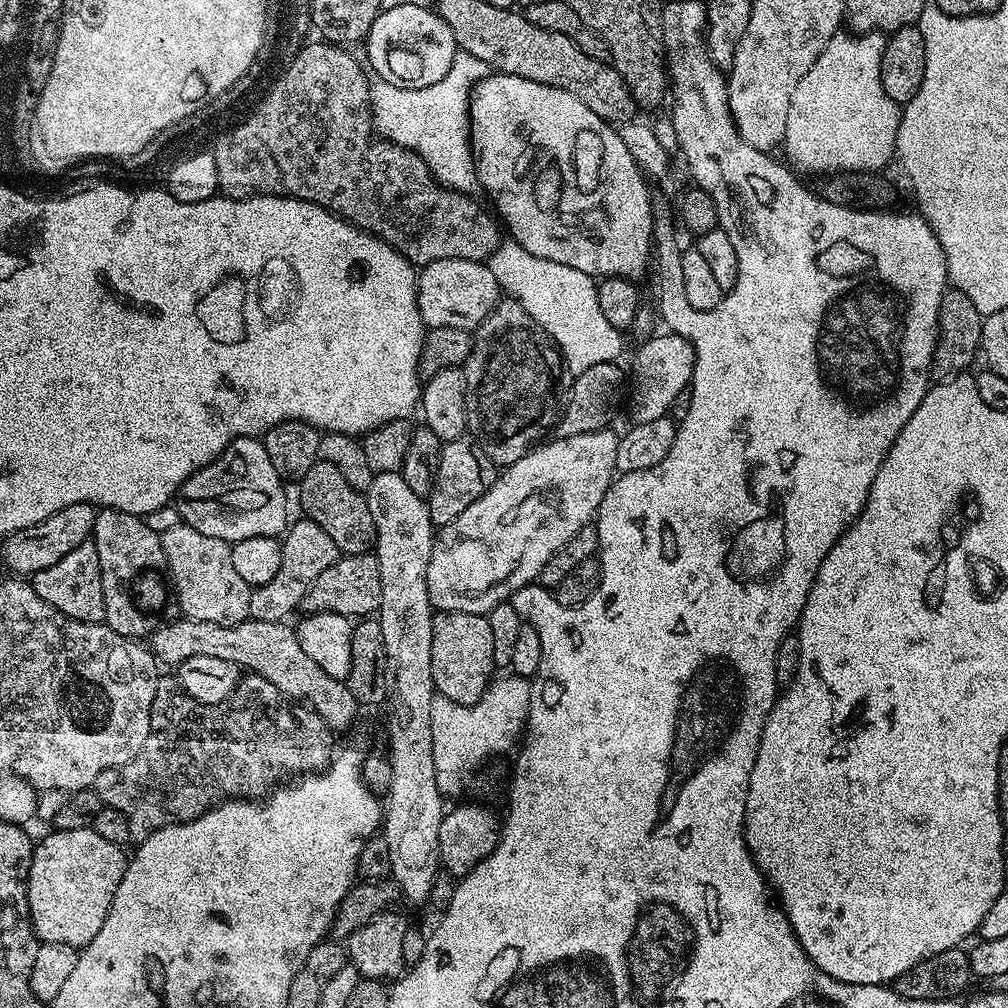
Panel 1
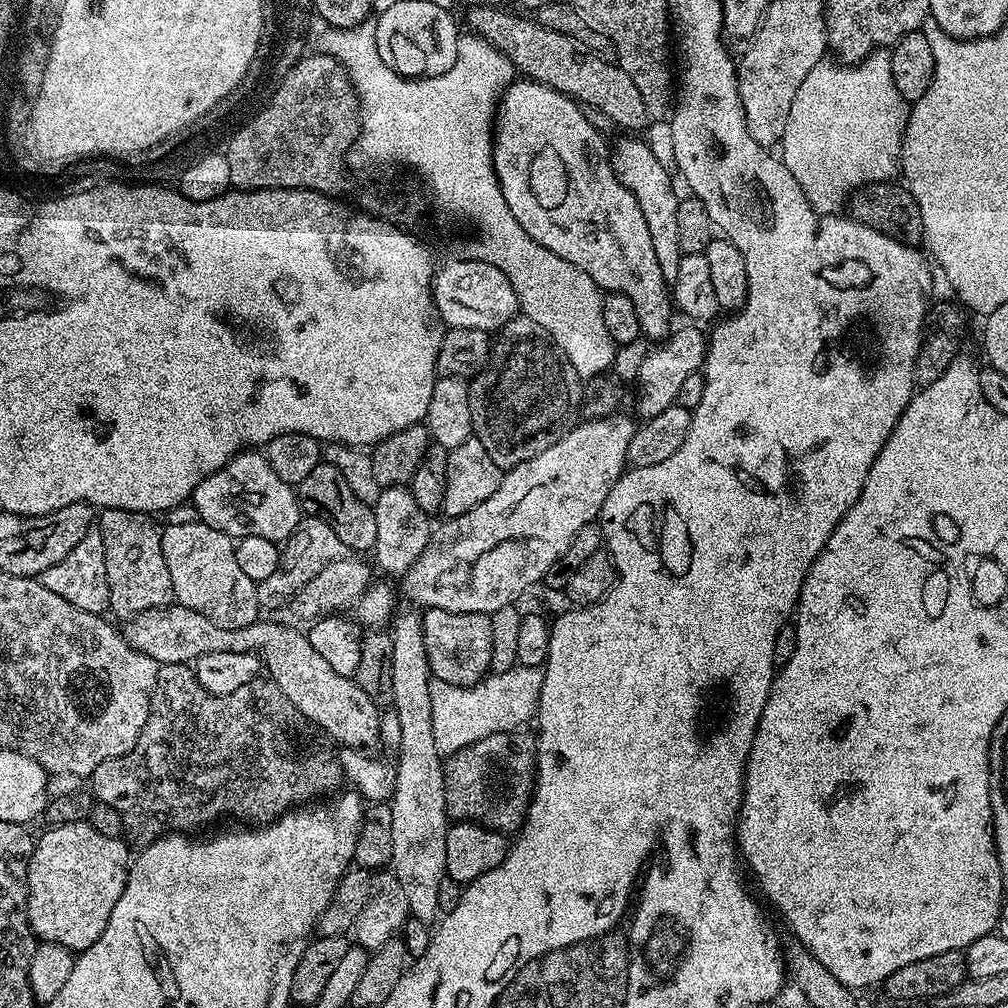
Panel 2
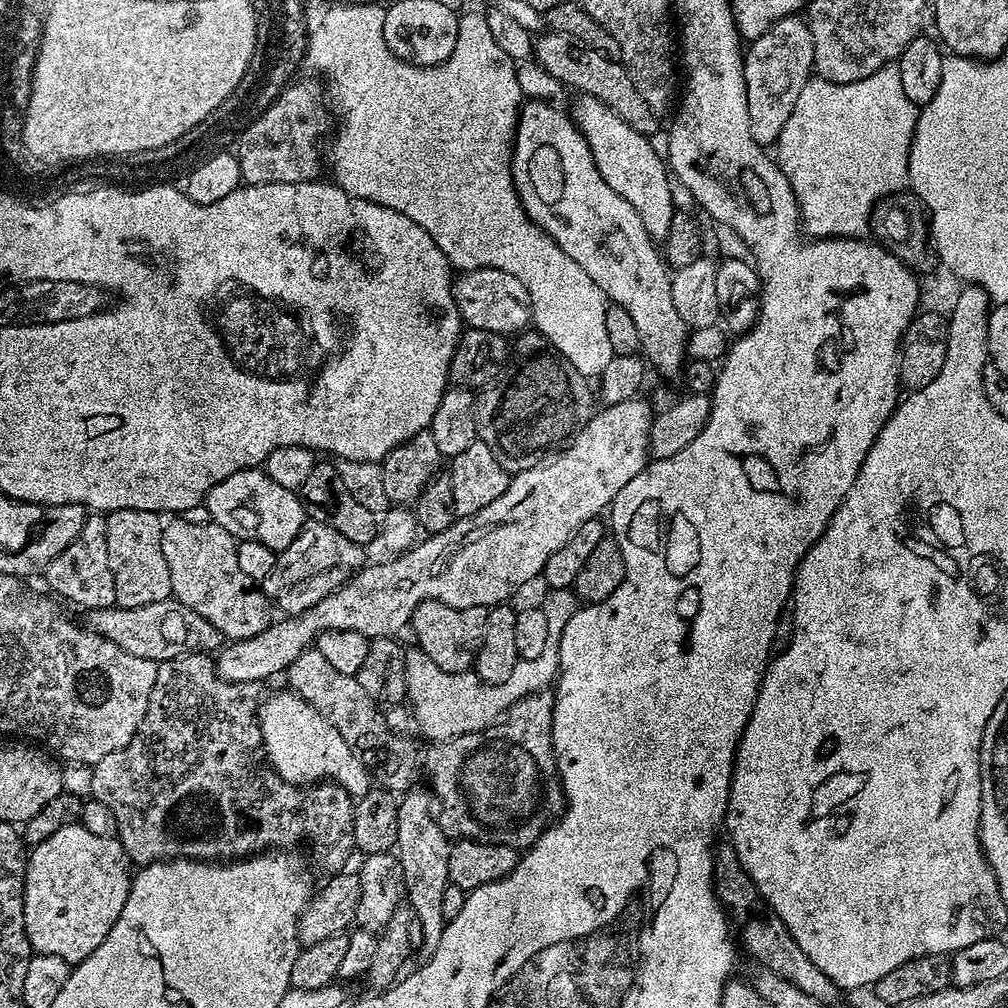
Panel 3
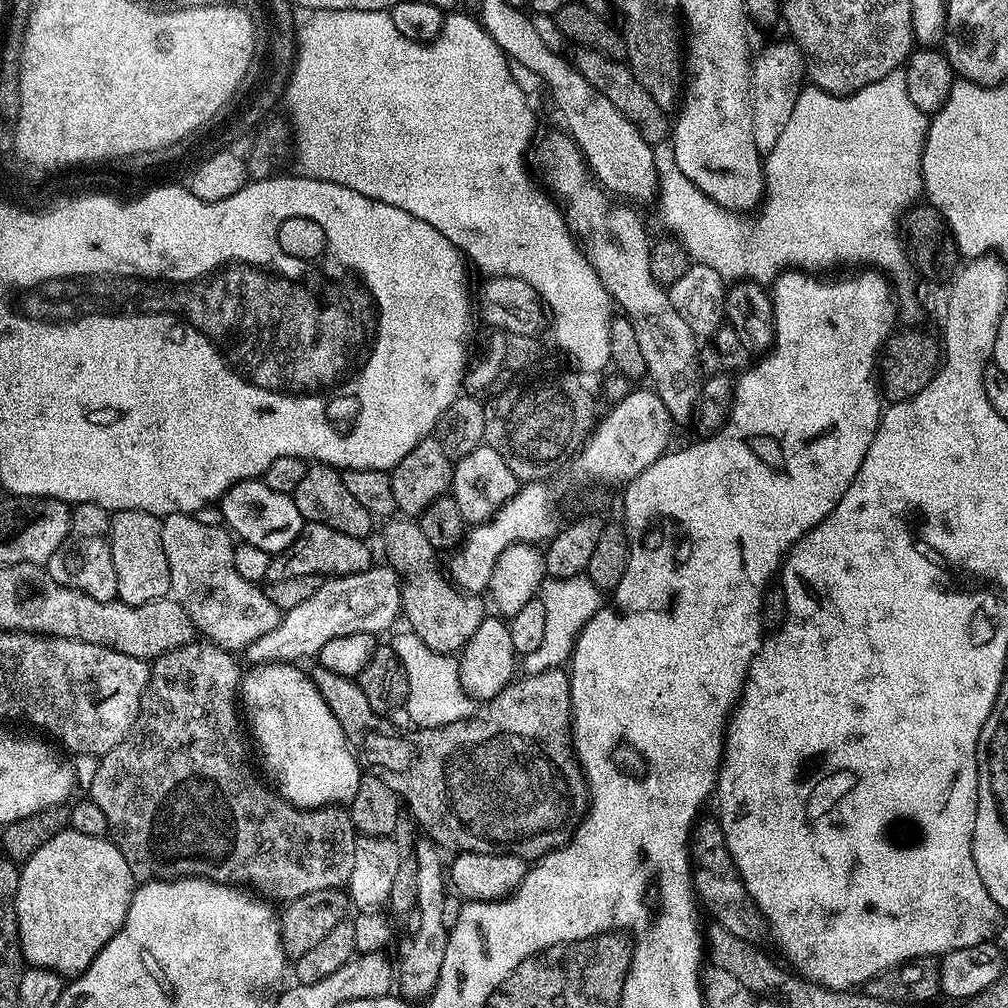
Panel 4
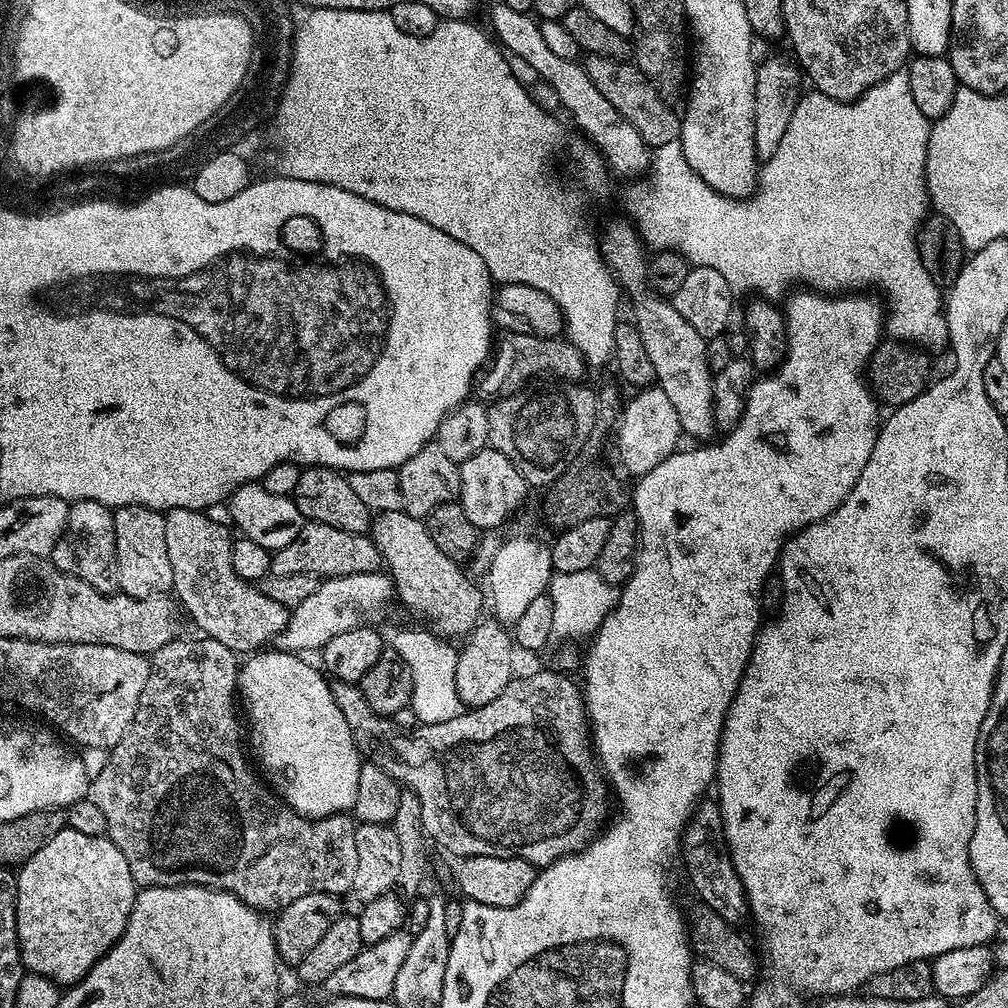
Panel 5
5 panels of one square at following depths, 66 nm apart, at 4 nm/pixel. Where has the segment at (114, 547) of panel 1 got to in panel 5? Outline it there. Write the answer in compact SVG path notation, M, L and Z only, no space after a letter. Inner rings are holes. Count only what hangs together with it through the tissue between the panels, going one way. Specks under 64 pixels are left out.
M131 504L113 511L114 538L116 539L116 573L119 591L130 598L154 598L172 592L174 569L170 567L170 554L166 554L165 513L146 506Z

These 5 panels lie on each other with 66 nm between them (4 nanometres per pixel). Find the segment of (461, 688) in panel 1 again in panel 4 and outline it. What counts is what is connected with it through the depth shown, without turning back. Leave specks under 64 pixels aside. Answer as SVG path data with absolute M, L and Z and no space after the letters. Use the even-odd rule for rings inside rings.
M428 572L424 580L405 579L402 584L402 616L408 619L407 627L430 650L445 654L459 653L474 638L474 630L483 622L486 609L480 601L481 597L476 594L465 594L458 588L449 586L436 572Z

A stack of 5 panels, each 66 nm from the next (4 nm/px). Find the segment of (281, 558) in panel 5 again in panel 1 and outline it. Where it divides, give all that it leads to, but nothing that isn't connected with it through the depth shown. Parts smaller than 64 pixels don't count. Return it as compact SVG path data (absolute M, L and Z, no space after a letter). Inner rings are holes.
M300 518L293 523L282 536L282 567L278 574L270 578L270 582L255 585L250 594L249 617L262 622L284 622L289 619L292 611L300 608L300 600L306 594L306 590L326 570L326 566L334 566L334 562L340 559L342 553L338 546L334 546L334 538L322 530L314 521Z

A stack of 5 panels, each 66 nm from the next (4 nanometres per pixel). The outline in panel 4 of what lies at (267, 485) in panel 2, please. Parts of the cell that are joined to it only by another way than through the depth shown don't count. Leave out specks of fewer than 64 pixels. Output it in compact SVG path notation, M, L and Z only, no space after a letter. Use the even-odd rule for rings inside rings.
M263 479L243 480L234 487L228 489L218 501L218 507L223 523L245 544L258 546L258 550L266 550L270 554L284 552L298 538L298 534L304 528L305 521L298 510L298 506L292 500L291 495L278 490L270 490L270 486L264 484Z

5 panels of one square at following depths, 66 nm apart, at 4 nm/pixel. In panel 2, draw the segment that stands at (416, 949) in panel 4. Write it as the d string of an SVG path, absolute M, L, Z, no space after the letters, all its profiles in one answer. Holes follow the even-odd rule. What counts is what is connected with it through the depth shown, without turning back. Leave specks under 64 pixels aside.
M419 611L402 612L390 624L390 635L394 642L394 655L390 657L391 707L396 708L396 728L400 731L400 757L397 758L396 764L394 763L394 787L390 792L392 795L390 797L392 805L390 831L394 842L390 871L398 878L402 890L406 890L409 913L425 924L431 925L440 912L438 882L446 878L446 834L450 817L444 797L444 760L438 746L434 746L431 690L433 675L428 668L426 642L422 638L422 615Z

